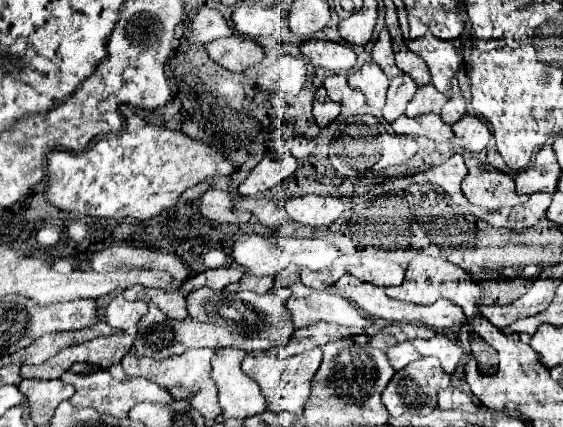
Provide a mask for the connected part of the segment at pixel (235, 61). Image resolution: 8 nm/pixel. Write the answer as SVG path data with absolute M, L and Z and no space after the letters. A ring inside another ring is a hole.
M229 36L221 40L213 40L205 46L211 60L231 72L243 72L263 60L263 48L249 38Z

